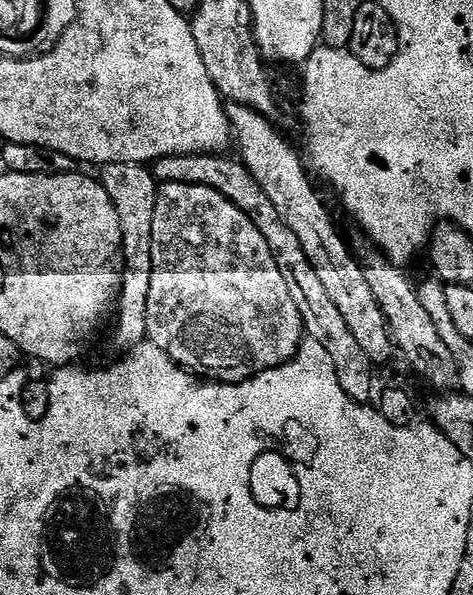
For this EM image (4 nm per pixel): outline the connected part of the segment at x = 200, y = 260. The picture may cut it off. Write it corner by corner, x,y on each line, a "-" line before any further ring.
173,182
159,184
157,206
153,210
153,242
151,243
151,261
153,270
149,278
149,306
147,307
147,340
156,344
173,362
181,368
190,370
200,377
220,384
240,384
243,380
252,380
257,374
265,370
273,370
282,364
288,364
296,354
305,339
301,314
293,297
289,294
289,286
285,286
285,278
281,278
281,270
269,250
269,242
261,238
261,230
253,226
253,222
229,198
225,198
217,190
209,186
193,186

